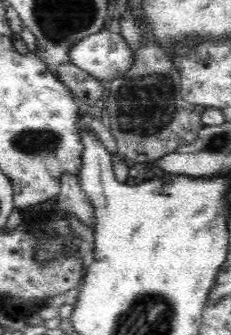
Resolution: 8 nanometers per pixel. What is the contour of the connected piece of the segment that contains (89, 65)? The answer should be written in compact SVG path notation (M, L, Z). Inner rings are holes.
M102 29L77 40L69 50L70 62L88 74L110 81L134 64L134 52L121 34Z

